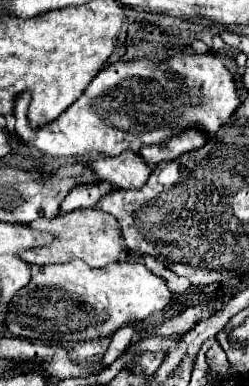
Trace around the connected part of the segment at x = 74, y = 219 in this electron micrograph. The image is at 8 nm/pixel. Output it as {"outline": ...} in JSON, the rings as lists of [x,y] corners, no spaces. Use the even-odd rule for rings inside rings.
{"outline":[[[78,209],[72,213],[58,215],[54,219],[36,219],[30,223],[36,231],[48,231],[54,235],[54,241],[38,247],[22,251],[18,257],[28,265],[46,265],[46,263],[66,263],[72,259],[82,259],[90,267],[106,267],[118,261],[122,253],[122,235],[118,229],[118,221],[102,209]]]}

